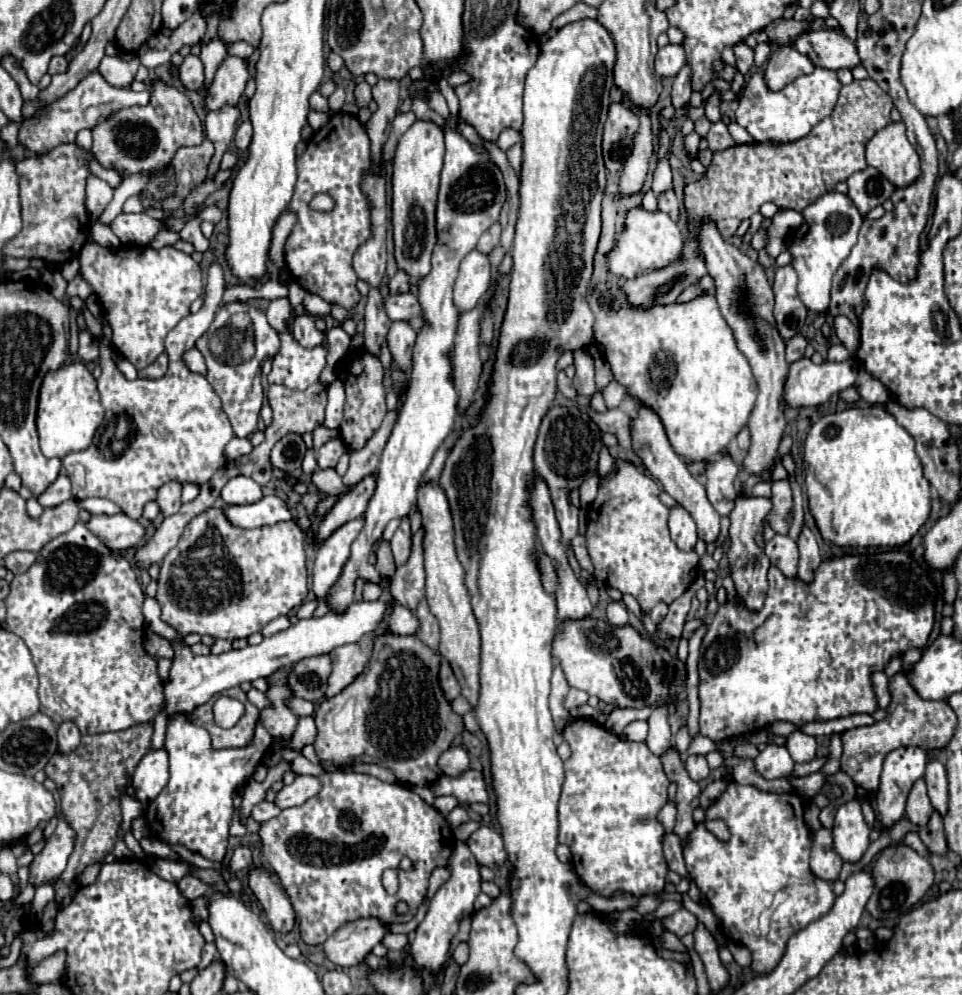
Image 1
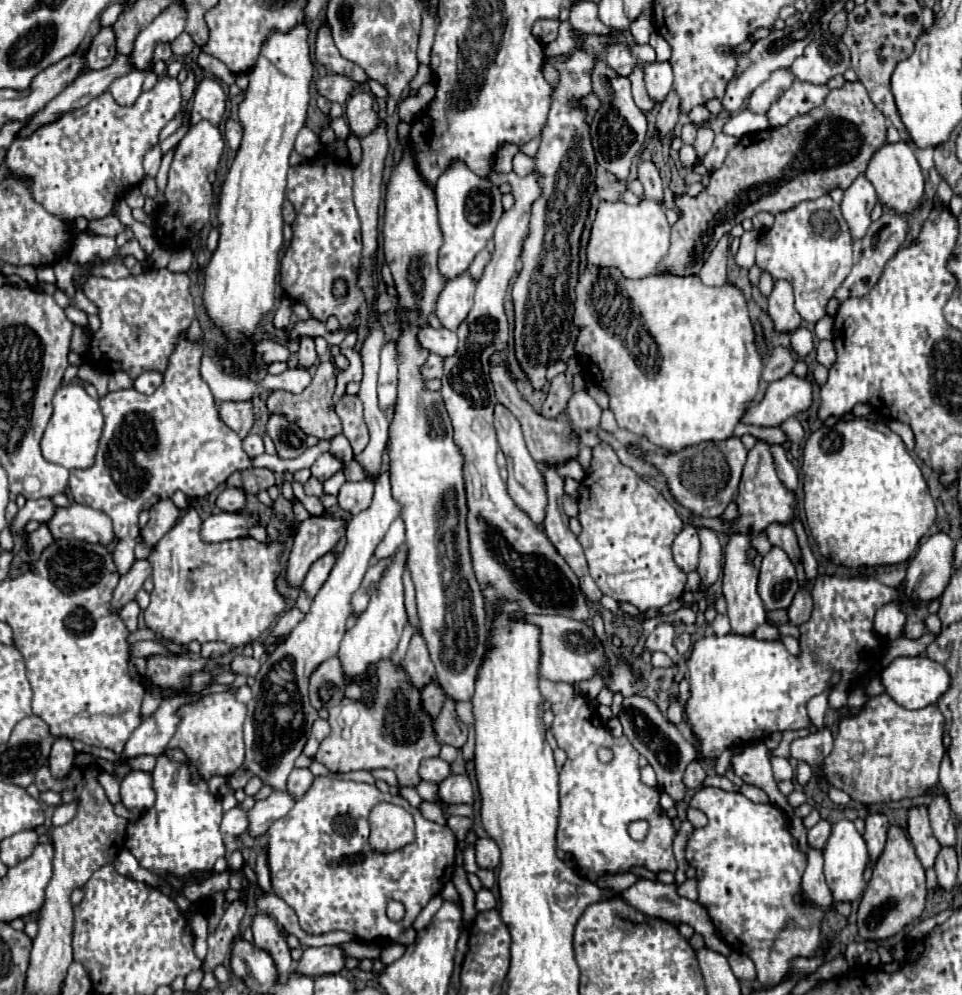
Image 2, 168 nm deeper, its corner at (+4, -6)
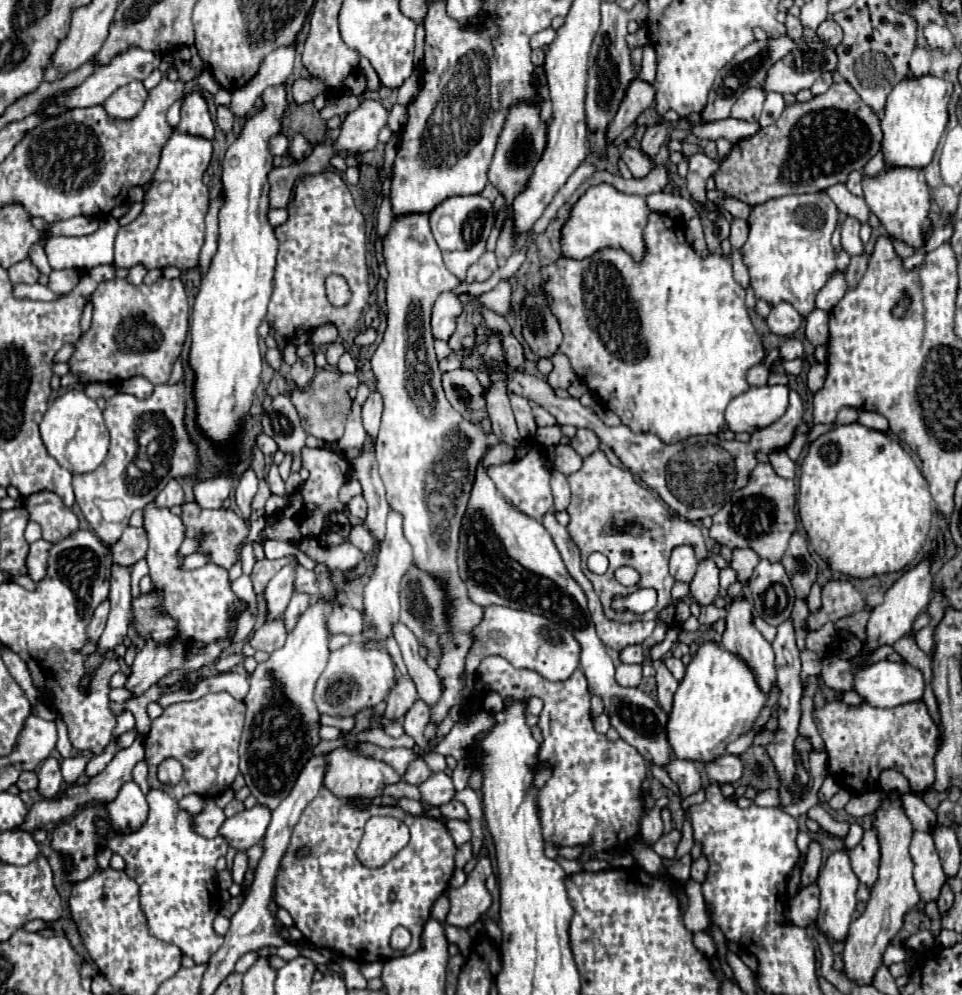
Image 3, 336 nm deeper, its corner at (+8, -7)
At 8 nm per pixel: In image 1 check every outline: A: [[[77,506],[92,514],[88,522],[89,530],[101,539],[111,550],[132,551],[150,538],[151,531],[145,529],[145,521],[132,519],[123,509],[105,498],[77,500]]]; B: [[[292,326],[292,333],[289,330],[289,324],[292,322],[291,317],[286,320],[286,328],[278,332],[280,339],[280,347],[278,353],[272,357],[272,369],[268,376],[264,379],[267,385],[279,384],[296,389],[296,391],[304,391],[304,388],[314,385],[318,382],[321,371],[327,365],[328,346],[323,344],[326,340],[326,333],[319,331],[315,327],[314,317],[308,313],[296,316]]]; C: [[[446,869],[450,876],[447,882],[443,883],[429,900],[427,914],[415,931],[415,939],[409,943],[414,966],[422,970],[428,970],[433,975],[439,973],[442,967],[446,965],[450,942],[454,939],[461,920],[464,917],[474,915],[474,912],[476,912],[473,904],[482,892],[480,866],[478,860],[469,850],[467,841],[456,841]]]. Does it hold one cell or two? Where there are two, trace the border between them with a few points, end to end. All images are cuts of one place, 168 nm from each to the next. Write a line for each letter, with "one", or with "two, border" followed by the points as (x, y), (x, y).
A: two, border (123, 514), (119, 512), (117, 514), (92, 515)
B: two, border (292, 333), (291, 335), (302, 346), (311, 347), (316, 344), (322, 344)
C: one

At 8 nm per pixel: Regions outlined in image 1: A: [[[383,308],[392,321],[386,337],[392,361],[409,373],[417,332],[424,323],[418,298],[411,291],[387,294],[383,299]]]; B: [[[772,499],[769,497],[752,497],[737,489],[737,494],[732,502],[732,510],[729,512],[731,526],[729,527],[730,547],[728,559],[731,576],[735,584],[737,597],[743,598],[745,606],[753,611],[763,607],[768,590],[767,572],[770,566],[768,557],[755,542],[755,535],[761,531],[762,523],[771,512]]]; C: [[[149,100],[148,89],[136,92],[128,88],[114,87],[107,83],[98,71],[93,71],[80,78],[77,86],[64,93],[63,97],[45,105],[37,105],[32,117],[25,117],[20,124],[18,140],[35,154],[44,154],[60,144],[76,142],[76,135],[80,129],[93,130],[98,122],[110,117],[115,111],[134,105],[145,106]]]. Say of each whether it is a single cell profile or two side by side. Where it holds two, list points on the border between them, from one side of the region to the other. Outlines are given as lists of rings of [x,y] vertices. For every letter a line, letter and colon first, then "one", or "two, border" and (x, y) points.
A: two, border (392, 321), (405, 318), (416, 332)
B: one
C: one

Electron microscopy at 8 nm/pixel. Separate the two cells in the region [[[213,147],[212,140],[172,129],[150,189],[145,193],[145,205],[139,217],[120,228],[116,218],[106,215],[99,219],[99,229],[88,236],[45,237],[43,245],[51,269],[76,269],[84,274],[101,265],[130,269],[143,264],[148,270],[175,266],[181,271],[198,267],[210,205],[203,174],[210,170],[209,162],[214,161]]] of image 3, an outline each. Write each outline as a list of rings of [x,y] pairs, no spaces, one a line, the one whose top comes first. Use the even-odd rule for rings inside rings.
[[[172,129],[150,189],[145,193],[142,212],[136,220],[118,230],[112,266],[130,269],[143,264],[148,270],[175,266],[181,271],[198,267],[210,205],[209,189],[203,183],[203,174],[210,170],[209,162],[214,161],[213,147],[212,140]]]
[[[112,215],[99,219],[99,229],[88,236],[49,236],[43,240],[44,250],[54,271],[76,269],[88,273],[92,268],[101,265],[112,265],[114,261],[114,242],[120,229],[119,223]]]

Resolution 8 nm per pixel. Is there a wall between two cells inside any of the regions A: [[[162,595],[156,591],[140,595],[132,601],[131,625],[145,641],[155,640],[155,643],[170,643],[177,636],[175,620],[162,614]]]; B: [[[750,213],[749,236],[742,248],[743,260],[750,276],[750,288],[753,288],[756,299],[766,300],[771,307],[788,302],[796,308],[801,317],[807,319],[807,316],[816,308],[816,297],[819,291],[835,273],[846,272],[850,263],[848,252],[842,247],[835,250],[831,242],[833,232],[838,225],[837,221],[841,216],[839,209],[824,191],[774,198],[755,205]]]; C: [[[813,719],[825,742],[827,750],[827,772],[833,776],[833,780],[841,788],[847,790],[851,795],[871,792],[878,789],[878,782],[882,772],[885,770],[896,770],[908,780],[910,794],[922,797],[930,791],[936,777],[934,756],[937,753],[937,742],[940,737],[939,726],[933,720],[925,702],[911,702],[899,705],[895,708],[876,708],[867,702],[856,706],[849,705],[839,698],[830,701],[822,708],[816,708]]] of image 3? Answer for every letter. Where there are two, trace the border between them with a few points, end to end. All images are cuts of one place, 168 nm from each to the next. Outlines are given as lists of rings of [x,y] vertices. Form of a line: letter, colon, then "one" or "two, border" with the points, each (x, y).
A: one
B: one
C: one

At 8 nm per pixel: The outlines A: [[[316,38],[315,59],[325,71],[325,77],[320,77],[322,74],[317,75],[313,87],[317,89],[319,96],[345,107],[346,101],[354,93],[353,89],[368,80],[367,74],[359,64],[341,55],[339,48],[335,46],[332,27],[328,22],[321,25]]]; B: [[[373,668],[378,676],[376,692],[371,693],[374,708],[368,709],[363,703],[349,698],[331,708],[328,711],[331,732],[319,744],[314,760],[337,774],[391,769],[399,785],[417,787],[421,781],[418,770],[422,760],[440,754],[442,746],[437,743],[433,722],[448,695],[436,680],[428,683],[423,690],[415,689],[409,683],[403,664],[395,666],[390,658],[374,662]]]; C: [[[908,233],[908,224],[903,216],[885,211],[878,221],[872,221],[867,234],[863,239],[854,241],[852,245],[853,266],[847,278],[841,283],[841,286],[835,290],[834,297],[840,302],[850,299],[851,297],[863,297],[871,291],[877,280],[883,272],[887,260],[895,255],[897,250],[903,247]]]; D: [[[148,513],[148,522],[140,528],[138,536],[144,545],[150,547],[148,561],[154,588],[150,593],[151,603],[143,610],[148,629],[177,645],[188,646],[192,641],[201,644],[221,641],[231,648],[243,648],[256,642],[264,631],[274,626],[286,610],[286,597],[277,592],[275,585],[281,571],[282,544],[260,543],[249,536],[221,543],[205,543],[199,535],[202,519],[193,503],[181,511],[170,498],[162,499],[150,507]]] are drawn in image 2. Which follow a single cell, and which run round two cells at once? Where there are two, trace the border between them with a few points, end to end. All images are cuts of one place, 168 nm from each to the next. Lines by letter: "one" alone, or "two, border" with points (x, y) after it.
A: two, border (325, 73), (344, 74), (360, 83)
B: two, border (421, 690), (420, 705), (434, 719)
C: one
D: two, border (181, 511), (172, 527), (150, 548)

